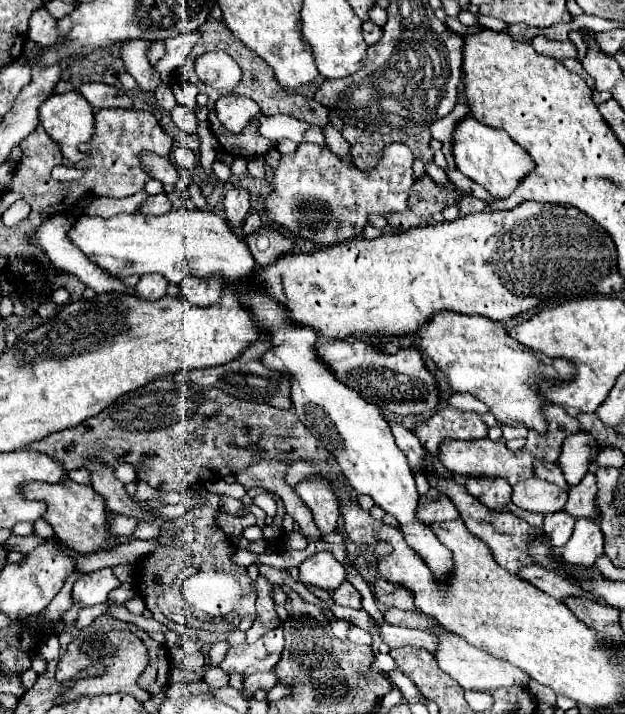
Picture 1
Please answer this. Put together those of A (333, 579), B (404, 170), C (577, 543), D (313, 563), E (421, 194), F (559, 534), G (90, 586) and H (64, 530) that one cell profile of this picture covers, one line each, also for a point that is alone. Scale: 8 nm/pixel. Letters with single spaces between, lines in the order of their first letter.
A D
B
C
E
F
G
H

